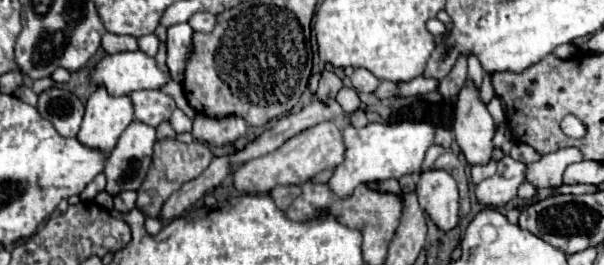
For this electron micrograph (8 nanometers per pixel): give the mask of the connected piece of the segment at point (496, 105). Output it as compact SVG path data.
M492 98L492 102L488 104L488 112L490 116L494 118L494 124L496 128L506 120L506 114L504 114L504 106L502 106L502 100L500 98Z

